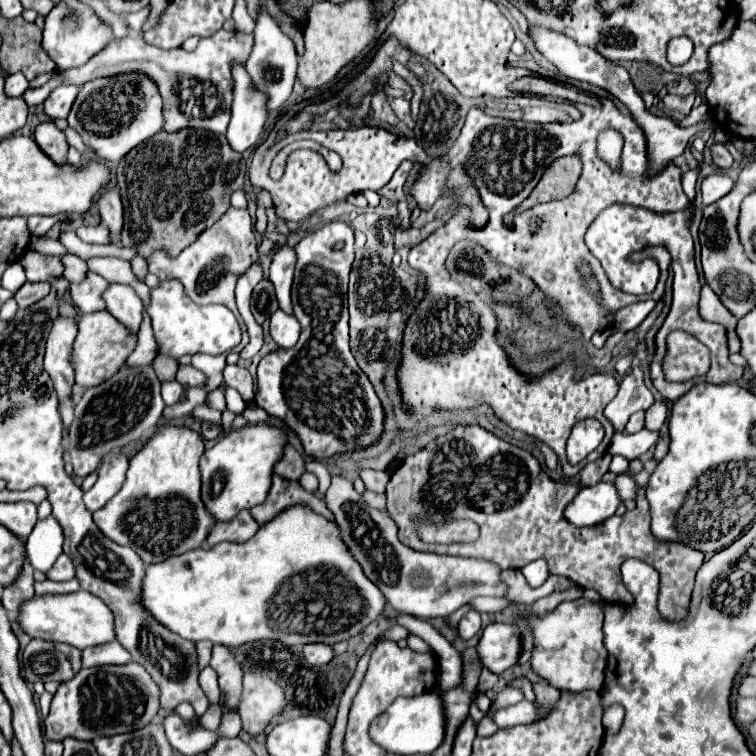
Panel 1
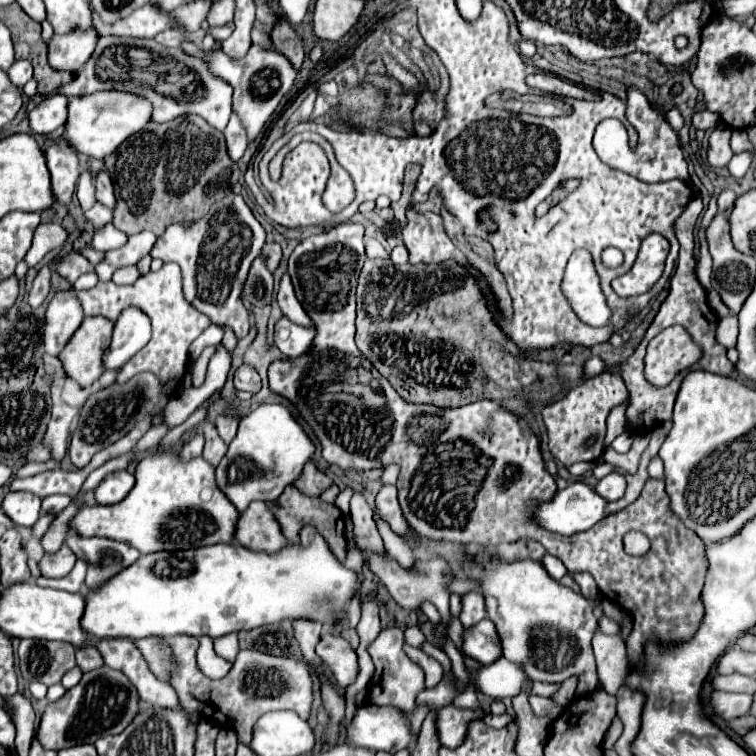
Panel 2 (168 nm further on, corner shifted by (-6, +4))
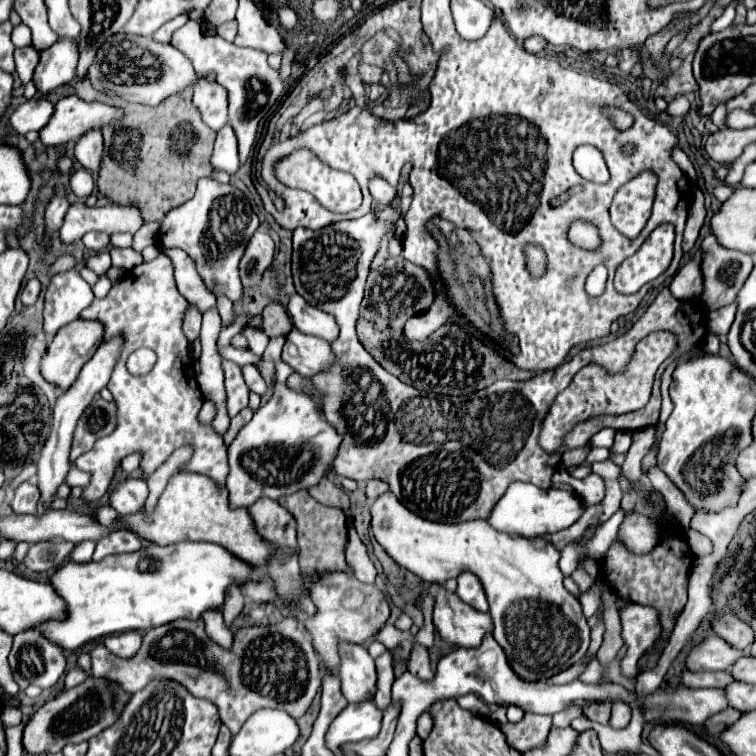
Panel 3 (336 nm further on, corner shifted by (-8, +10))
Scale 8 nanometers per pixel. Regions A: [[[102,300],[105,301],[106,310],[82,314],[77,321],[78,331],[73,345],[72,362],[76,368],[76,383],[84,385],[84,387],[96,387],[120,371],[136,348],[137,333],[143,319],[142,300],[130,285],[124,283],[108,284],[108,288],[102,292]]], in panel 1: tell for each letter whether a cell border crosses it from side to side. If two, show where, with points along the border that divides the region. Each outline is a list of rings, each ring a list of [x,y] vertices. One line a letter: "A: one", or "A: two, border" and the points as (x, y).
A: two, border (106, 310), (121, 322), (136, 334)

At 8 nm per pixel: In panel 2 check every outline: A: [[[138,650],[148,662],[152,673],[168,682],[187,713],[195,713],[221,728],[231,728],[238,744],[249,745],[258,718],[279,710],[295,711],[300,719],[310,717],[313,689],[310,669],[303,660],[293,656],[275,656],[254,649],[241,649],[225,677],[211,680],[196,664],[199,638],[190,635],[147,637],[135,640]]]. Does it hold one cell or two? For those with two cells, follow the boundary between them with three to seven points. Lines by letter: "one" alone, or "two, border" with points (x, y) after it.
A: two, border (161, 638), (160, 640), (169, 648), (171, 656), (172, 666), (168, 672), (167, 681)

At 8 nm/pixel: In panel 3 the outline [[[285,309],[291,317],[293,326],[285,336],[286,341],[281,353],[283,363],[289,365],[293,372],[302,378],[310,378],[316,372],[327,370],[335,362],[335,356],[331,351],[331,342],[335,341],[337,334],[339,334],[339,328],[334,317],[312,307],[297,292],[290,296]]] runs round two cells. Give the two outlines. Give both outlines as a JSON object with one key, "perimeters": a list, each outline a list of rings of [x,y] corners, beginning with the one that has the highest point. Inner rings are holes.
{"perimeters":[[[[294,292],[285,306],[289,317],[291,317],[293,327],[301,333],[317,335],[328,342],[335,341],[339,328],[332,315],[312,307],[305,299]]],[[[293,326],[285,337],[281,359],[302,378],[313,377],[316,372],[327,370],[335,362],[331,342],[324,338],[301,333]]]]}

